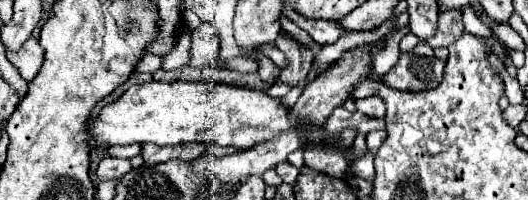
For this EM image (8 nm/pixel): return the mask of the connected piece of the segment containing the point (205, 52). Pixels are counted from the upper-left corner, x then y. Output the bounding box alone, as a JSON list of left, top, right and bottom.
[187,23,219,67]

